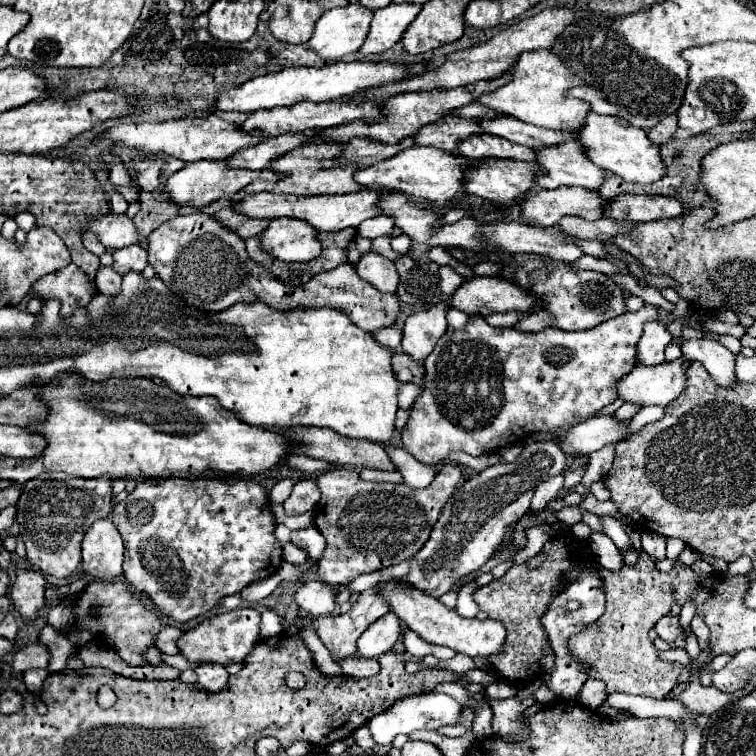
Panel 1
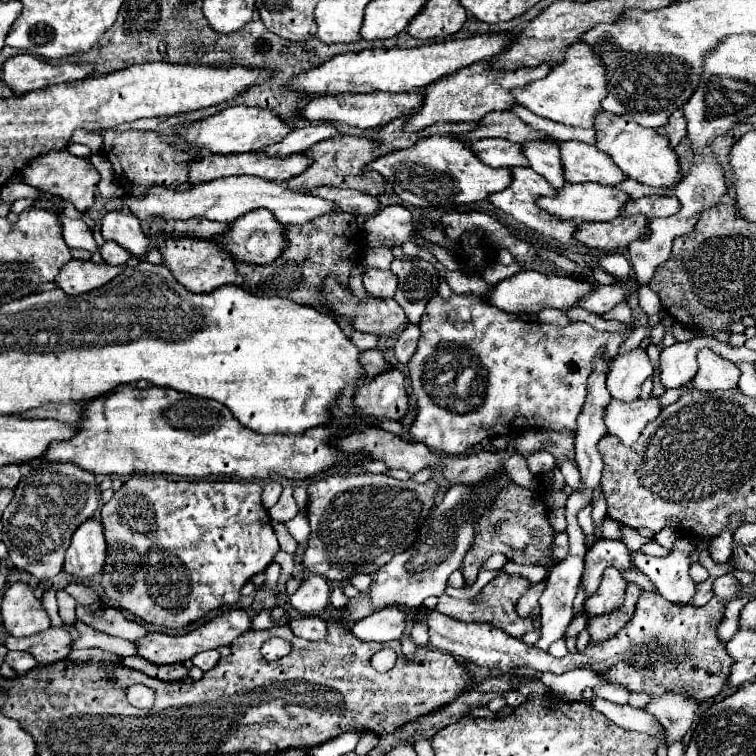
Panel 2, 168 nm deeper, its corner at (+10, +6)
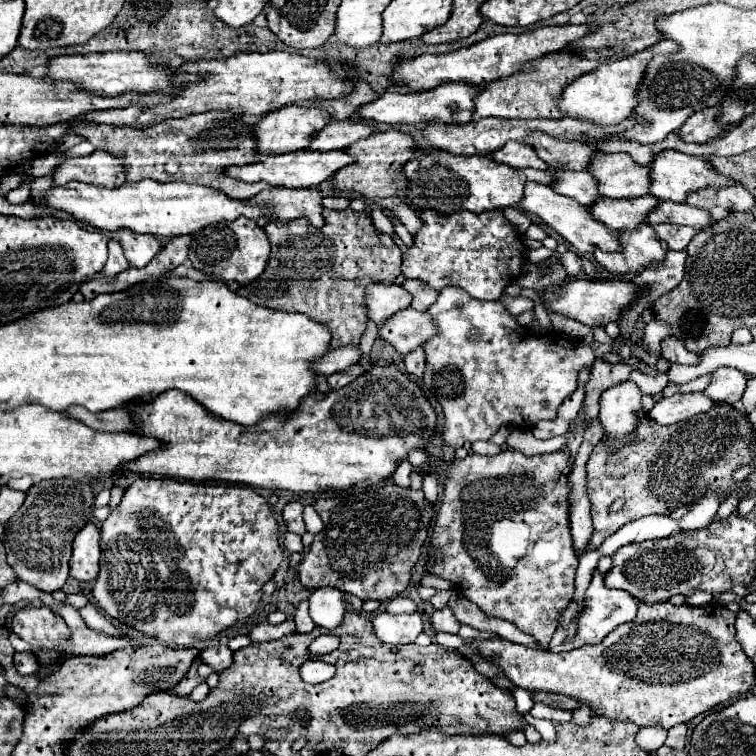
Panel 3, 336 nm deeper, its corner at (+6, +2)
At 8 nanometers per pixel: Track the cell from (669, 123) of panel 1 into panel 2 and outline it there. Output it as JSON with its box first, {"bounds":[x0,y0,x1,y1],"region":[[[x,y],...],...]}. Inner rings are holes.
{"bounds":[662,111,686,147],"region":[[[674,111],[670,115],[670,121],[662,129],[670,141],[670,147],[676,147],[682,141],[682,137],[686,137],[686,121],[682,119],[682,111]]]}

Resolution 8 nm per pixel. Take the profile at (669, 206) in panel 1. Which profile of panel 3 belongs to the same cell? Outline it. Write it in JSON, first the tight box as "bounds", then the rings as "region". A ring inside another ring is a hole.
{"bounds":[648,201,714,229],"region":[[[660,201],[658,207],[648,215],[648,223],[676,223],[676,225],[688,225],[694,229],[706,229],[714,223],[714,219],[704,209],[698,209],[686,203]]]}

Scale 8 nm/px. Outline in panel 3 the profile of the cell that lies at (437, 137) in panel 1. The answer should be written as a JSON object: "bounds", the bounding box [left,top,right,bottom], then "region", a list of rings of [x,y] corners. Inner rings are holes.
{"bounds":[530,131,596,171],"region":[[[534,131],[530,145],[536,149],[538,157],[542,157],[552,169],[564,171],[588,171],[590,157],[594,157],[596,153],[596,149],[590,149],[590,145],[558,141],[538,131]]]}

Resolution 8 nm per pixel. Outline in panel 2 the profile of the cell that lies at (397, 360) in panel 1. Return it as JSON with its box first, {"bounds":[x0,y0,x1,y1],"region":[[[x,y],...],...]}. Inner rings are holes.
{"bounds":[360,349,392,377],"region":[[[368,349],[368,351],[362,351],[360,355],[360,363],[366,367],[366,377],[376,377],[384,371],[388,371],[392,365],[384,359],[384,353],[378,351],[378,349]]]}

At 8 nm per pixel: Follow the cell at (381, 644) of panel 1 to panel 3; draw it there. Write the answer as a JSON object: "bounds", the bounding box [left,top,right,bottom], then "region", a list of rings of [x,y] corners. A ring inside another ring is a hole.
{"bounds":[374,613,422,645],"region":[[[378,613],[374,619],[374,631],[384,643],[392,645],[406,645],[414,643],[416,637],[422,633],[422,615],[392,615],[392,613]]]}

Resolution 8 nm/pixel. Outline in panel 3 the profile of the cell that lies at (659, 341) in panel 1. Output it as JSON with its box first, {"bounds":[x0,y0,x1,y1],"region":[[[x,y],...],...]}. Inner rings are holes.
{"bounds":[600,381,640,453],"region":[[[632,381],[610,387],[600,397],[600,423],[604,427],[602,441],[614,453],[628,443],[628,435],[636,433],[640,411],[640,389]]]}

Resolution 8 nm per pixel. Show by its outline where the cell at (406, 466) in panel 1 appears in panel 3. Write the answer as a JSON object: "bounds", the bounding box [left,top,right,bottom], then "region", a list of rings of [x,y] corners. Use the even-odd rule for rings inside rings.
{"bounds":[422,474,440,505],"region":[[[427,474],[423,477],[422,490],[426,495],[426,501],[430,505],[436,503],[436,499],[440,497],[440,485],[438,485],[438,477],[436,475]]]}

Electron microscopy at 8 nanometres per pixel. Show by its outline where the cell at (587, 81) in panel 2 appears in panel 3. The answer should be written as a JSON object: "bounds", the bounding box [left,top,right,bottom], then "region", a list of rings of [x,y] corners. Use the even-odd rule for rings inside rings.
{"bounds":[558,39,678,125],"region":[[[664,39],[650,49],[644,49],[640,53],[632,53],[632,55],[624,55],[620,61],[602,63],[596,71],[578,77],[576,81],[572,81],[566,87],[558,107],[564,111],[566,117],[588,119],[596,125],[620,123],[638,105],[638,85],[642,83],[642,73],[646,73],[646,65],[650,63],[650,59],[654,55],[668,55],[668,53],[676,53],[676,51],[678,51],[678,45],[670,39]]]}

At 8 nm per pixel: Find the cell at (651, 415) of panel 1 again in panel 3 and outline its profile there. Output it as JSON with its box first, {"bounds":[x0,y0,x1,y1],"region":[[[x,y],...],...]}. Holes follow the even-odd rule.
{"bounds":[704,367,746,403],"region":[[[722,367],[722,369],[714,371],[712,381],[704,393],[716,401],[736,403],[742,399],[744,389],[746,389],[746,375],[738,369]]]}

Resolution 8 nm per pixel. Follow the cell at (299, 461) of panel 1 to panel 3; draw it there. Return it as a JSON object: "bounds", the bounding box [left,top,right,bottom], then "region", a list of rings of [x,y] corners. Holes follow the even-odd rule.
{"bounds":[392,461,412,489],"region":[[[402,461],[402,463],[400,463],[400,467],[396,469],[396,473],[392,475],[392,481],[394,481],[396,485],[400,485],[400,487],[408,489],[408,487],[410,487],[410,473],[412,473],[410,463],[408,463],[408,461]]]}

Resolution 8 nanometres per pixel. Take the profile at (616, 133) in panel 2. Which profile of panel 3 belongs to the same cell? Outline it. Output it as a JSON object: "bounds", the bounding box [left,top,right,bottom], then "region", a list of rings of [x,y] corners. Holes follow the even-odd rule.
{"bounds":[650,151,734,203],"region":[[[680,151],[658,153],[654,157],[652,167],[650,167],[650,177],[652,177],[650,193],[656,195],[660,201],[674,201],[674,203],[686,203],[686,199],[692,191],[700,191],[706,187],[730,187],[730,185],[734,185],[734,181],[730,177],[716,171],[712,167],[712,163],[708,163],[706,159],[684,155]]]}

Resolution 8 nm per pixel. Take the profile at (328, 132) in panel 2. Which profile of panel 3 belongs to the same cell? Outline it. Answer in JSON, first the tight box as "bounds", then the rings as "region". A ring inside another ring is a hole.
{"bounds":[308,121,374,151],"region":[[[332,121],[322,133],[314,137],[308,149],[312,151],[332,151],[348,149],[358,139],[366,139],[374,133],[372,123],[368,121]]]}

